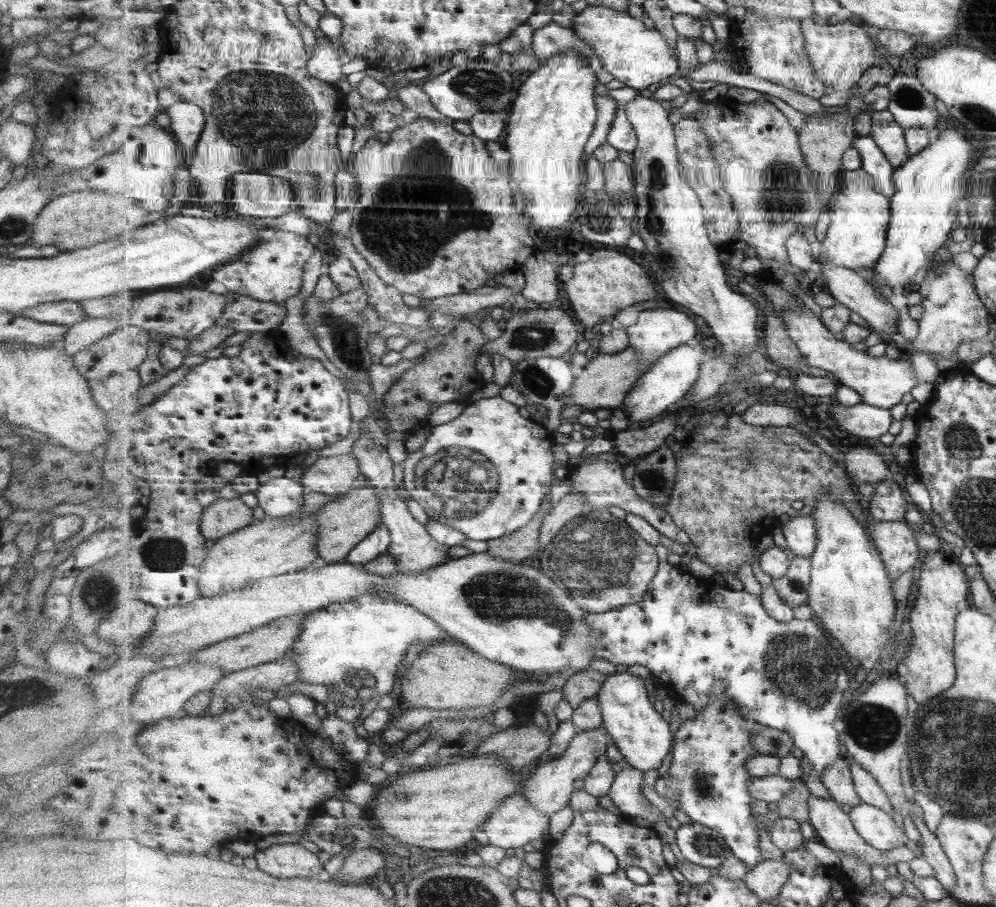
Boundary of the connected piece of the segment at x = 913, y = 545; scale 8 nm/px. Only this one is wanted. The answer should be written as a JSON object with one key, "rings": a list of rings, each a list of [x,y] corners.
{"rings":[[[881,521],[869,524],[869,534],[873,536],[893,582],[920,561],[921,550],[917,547],[915,532],[907,523]]]}

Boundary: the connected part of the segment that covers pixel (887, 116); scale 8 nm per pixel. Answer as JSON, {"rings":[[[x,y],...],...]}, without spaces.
{"rings":[[[889,110],[873,111],[872,132],[876,144],[883,150],[885,157],[891,161],[895,169],[899,169],[911,158],[907,149],[907,140],[904,128],[896,121],[894,114]]]}

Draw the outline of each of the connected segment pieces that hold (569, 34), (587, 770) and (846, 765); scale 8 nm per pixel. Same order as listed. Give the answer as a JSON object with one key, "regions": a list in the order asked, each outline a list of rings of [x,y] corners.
{"regions":[[[[550,21],[534,32],[532,49],[535,51],[537,58],[543,61],[568,50],[582,52],[590,60],[590,67],[597,75],[598,83],[595,87],[597,94],[608,94],[609,89],[605,84],[615,79],[614,76],[604,69],[600,54],[597,54],[592,46],[581,40],[572,28],[568,29]]],[[[599,728],[595,730],[579,731],[573,739],[572,745],[565,755],[554,761],[541,761],[538,763],[533,775],[526,779],[520,794],[528,797],[528,801],[536,805],[547,816],[553,816],[555,812],[570,806],[575,779],[584,779],[589,775],[601,756],[605,755],[608,748],[607,738]]],[[[842,757],[841,760],[837,760],[821,778],[822,784],[827,788],[833,800],[846,809],[862,803],[854,783],[851,763],[848,758]]]]}

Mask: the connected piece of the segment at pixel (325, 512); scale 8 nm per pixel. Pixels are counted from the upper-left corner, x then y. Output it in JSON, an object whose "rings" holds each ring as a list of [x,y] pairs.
{"rings":[[[373,486],[351,489],[346,495],[320,506],[318,510],[318,531],[316,551],[328,563],[346,562],[349,553],[382,521],[382,502],[380,492]]]}

